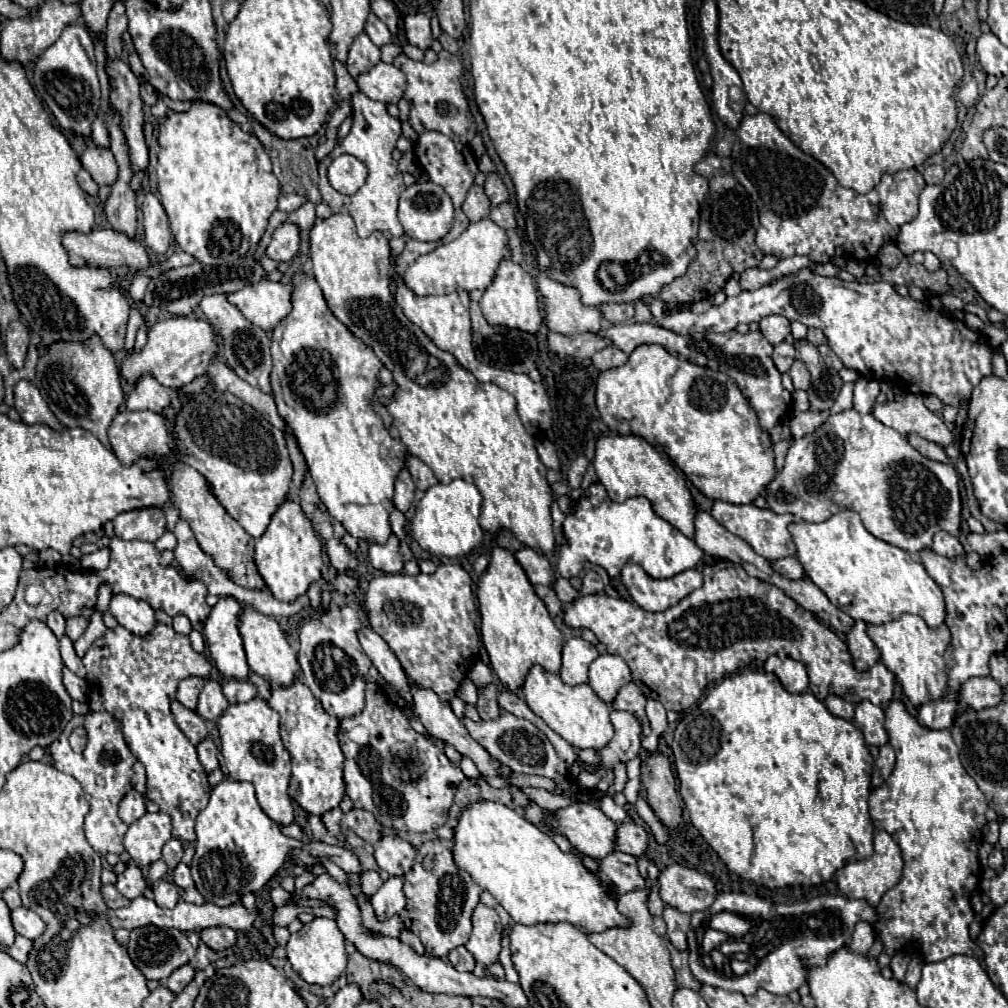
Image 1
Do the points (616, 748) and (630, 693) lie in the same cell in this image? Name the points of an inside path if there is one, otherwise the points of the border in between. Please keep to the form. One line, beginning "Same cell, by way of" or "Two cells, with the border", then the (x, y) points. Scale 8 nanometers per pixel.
Two cells, with the border (611, 709), (630, 712), (630, 714), (633, 714), (635, 717), (637, 717), (637, 719), (639, 719), (642, 725), (643, 736)

